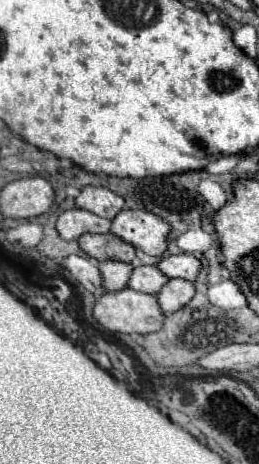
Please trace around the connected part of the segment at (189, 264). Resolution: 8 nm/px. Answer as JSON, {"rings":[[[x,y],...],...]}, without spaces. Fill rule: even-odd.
{"rings":[[[176,254],[176,256],[162,258],[158,268],[168,278],[182,278],[182,280],[196,282],[196,278],[198,278],[198,274],[202,270],[202,262],[192,254]]]}

